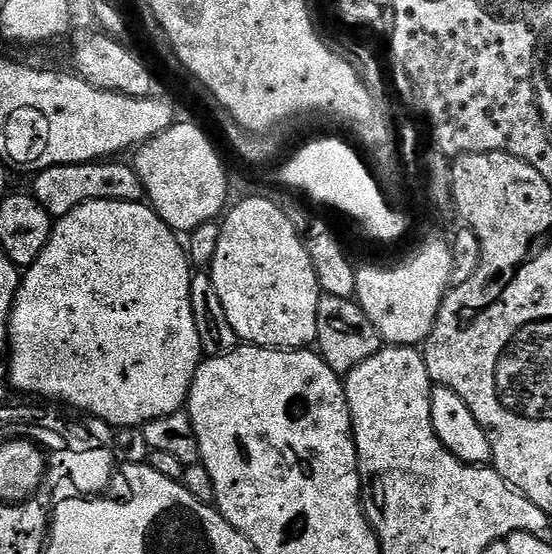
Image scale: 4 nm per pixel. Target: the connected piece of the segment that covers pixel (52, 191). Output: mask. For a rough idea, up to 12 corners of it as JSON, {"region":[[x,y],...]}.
{"region":[[80,162],[40,171],[31,194],[53,220],[91,200],[140,202],[136,165]]}

